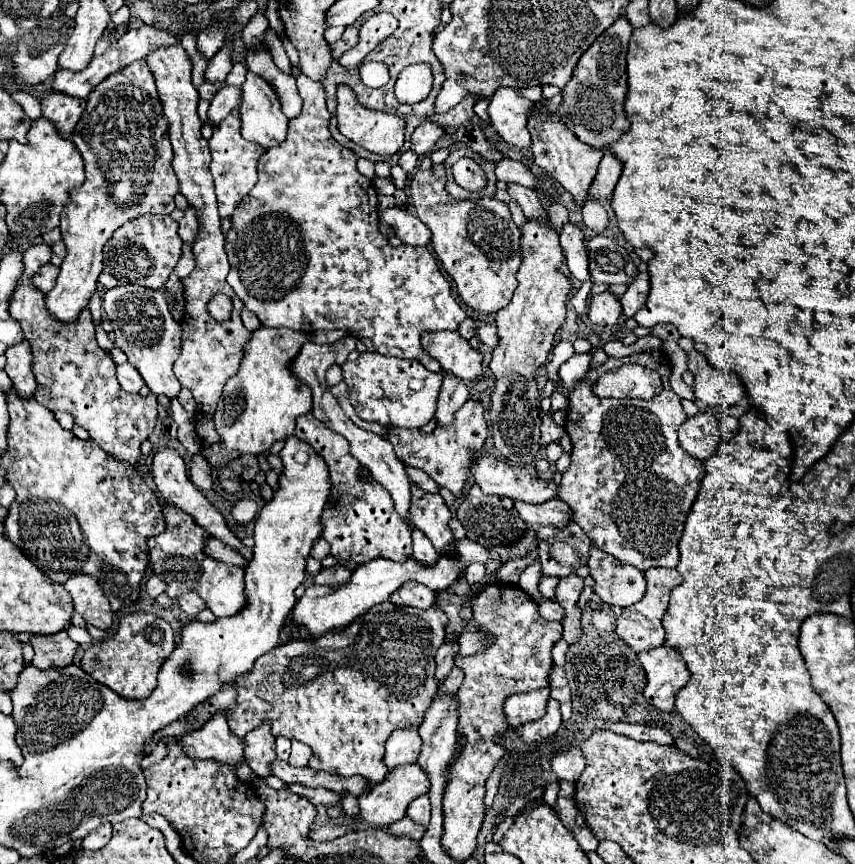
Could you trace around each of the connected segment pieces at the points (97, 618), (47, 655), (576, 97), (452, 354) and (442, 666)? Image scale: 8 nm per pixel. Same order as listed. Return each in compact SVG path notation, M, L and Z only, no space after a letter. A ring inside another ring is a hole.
M74 574L66 580L64 588L74 600L74 610L92 626L108 630L112 626L112 610L108 598L98 586L98 580L88 574Z
M64 630L56 632L54 636L28 634L28 638L30 638L30 646L36 652L30 664L40 670L46 670L50 666L68 666L74 660L74 654L78 650L78 644Z
M618 16L616 22L596 38L596 42L588 48L588 52L582 54L580 62L576 64L576 70L568 82L568 86L562 88L564 100L558 106L558 110L564 114L564 122L572 126L572 132L586 144L594 148L608 148L620 134L624 134L630 128L630 122L624 114L624 98L626 98L626 52L628 52L628 40L632 34L632 24L626 16Z
M426 332L420 342L444 370L452 372L460 380L472 380L482 374L482 354L474 350L458 332Z
M446 640L440 650L436 652L436 680L444 682L446 676L450 674L452 666L454 666L454 654L458 652L458 642L454 640Z

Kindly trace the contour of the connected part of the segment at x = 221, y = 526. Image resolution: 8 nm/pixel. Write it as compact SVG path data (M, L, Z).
M160 448L154 456L152 456L152 476L154 476L154 484L158 488L158 492L164 496L164 500L180 510L184 510L186 514L190 514L194 518L196 524L200 524L202 528L206 528L210 532L210 536L218 538L220 542L224 542L226 546L230 548L236 548L240 554L244 554L244 558L252 558L253 550L246 548L242 544L242 540L228 528L224 516L220 514L220 510L216 506L212 506L212 502L206 500L206 496L192 484L192 480L188 478L188 470L186 470L186 464L182 460L182 456L176 452L176 450L170 450L170 448Z

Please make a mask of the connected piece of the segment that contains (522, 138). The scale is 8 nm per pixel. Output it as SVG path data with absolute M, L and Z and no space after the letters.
M498 88L490 100L488 116L492 128L500 134L500 138L518 148L530 146L530 132L526 128L528 122L528 106L530 100L518 96L514 88Z

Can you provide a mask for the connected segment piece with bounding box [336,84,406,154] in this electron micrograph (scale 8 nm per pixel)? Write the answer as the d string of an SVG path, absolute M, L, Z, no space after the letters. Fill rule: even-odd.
M338 84L338 130L352 142L356 142L358 146L376 152L376 154L394 154L402 148L402 140L404 140L404 120L400 116L388 114L388 112L378 112L378 110L370 110L366 106L362 106L354 94L354 90L348 84Z

